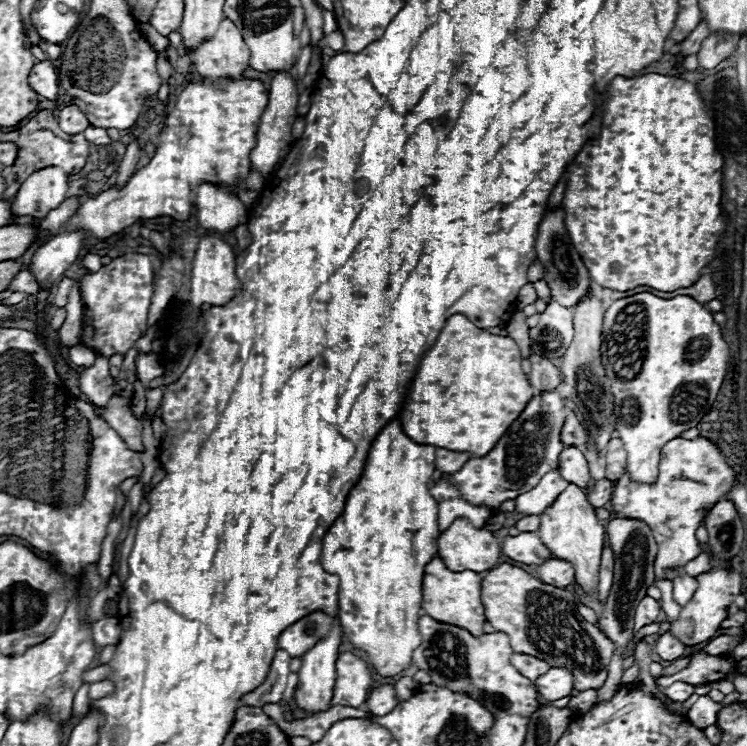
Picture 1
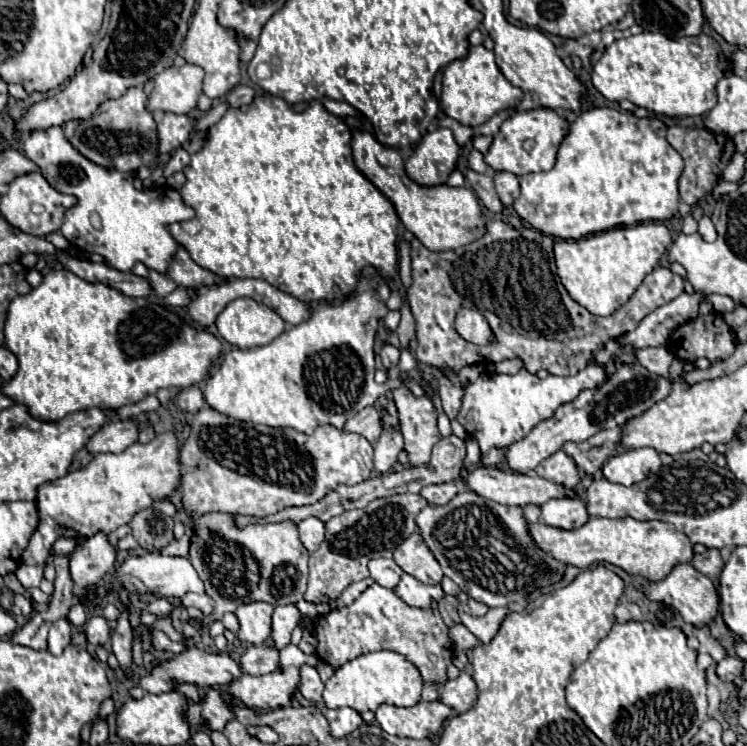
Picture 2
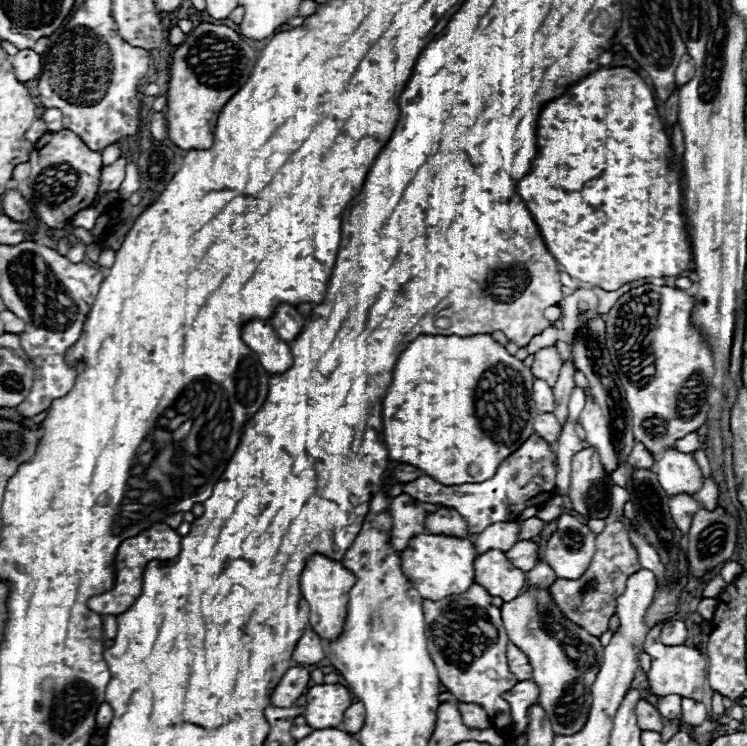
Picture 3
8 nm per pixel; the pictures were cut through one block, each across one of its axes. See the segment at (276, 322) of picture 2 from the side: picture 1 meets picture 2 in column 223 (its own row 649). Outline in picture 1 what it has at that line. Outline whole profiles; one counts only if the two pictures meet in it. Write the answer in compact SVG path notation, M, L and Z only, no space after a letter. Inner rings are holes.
M334 620L334 626L328 634L328 638L320 640L314 648L310 648L300 660L302 660L302 668L298 670L298 686L294 692L294 702L300 710L308 712L308 714L318 714L318 712L326 712L330 708L332 702L332 692L334 692L334 682L336 682L336 658L338 658L338 646L340 646L340 622Z

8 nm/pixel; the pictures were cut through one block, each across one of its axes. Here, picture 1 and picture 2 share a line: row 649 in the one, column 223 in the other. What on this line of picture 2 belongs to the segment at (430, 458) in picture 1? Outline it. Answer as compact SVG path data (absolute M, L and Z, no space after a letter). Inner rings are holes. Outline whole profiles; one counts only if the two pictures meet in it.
M366 268L360 278L358 294L352 298L346 298L344 304L340 306L320 304L312 312L310 320L286 330L270 346L260 346L250 350L234 348L226 352L218 370L206 380L206 388L204 388L206 402L214 410L230 418L236 418L242 422L266 424L272 428L278 428L278 426L294 428L304 434L312 434L314 428L320 424L332 424L336 428L342 428L346 420L350 420L362 408L372 406L388 390L388 386L380 386L374 380L374 372L376 372L374 338L376 338L380 314L384 316L388 312L384 306L384 302L388 300L388 294L390 294L390 288L380 278L374 276L372 268Z

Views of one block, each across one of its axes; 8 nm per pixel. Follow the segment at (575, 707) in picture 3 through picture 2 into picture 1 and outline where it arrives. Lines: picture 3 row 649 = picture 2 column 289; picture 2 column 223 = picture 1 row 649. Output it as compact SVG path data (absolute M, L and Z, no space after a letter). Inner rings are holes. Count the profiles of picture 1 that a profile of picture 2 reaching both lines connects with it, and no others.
M498 564L484 574L480 598L486 608L486 620L498 632L510 636L514 652L526 652L546 660L550 666L568 668L576 678L574 688L580 692L598 690L604 684L614 644L578 614L574 592L544 584L512 564Z

